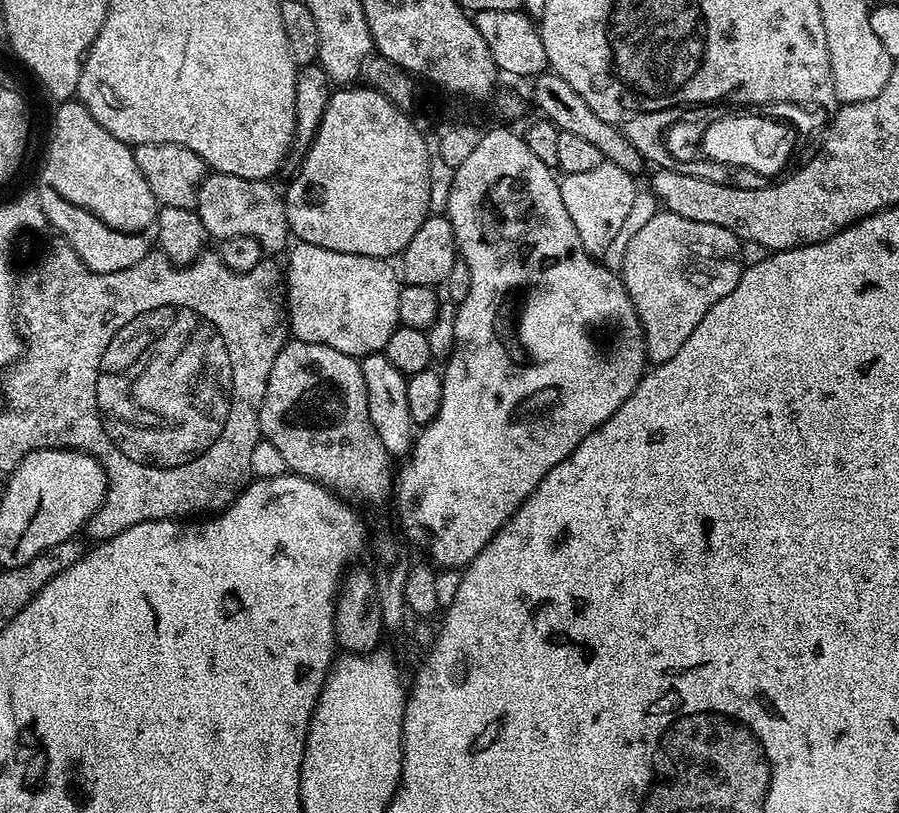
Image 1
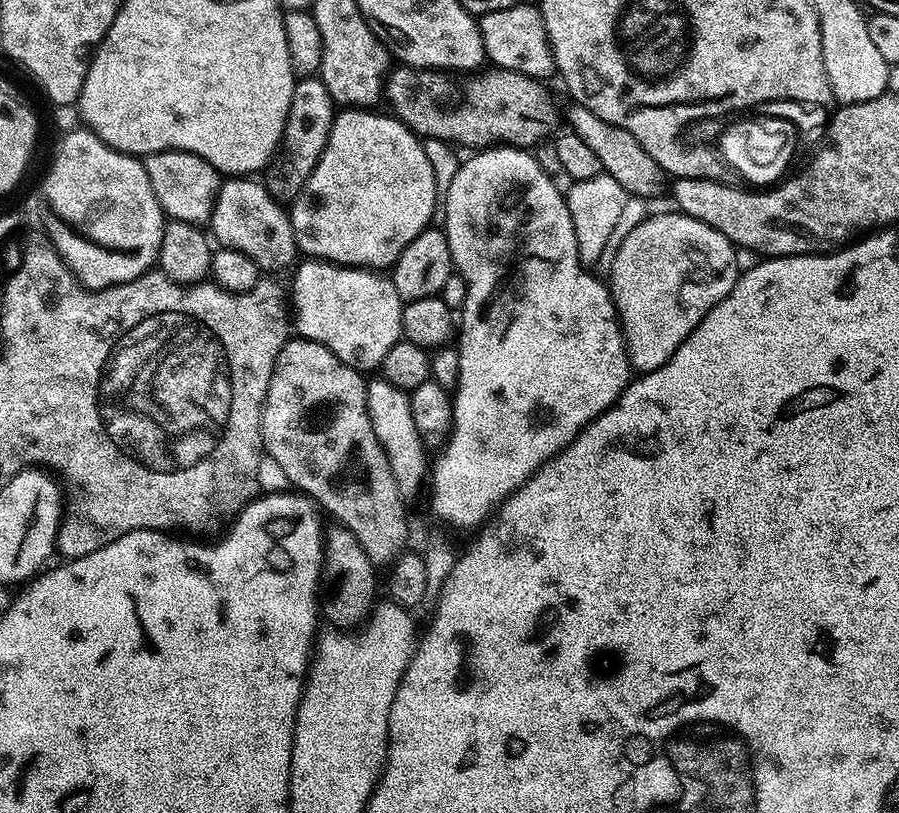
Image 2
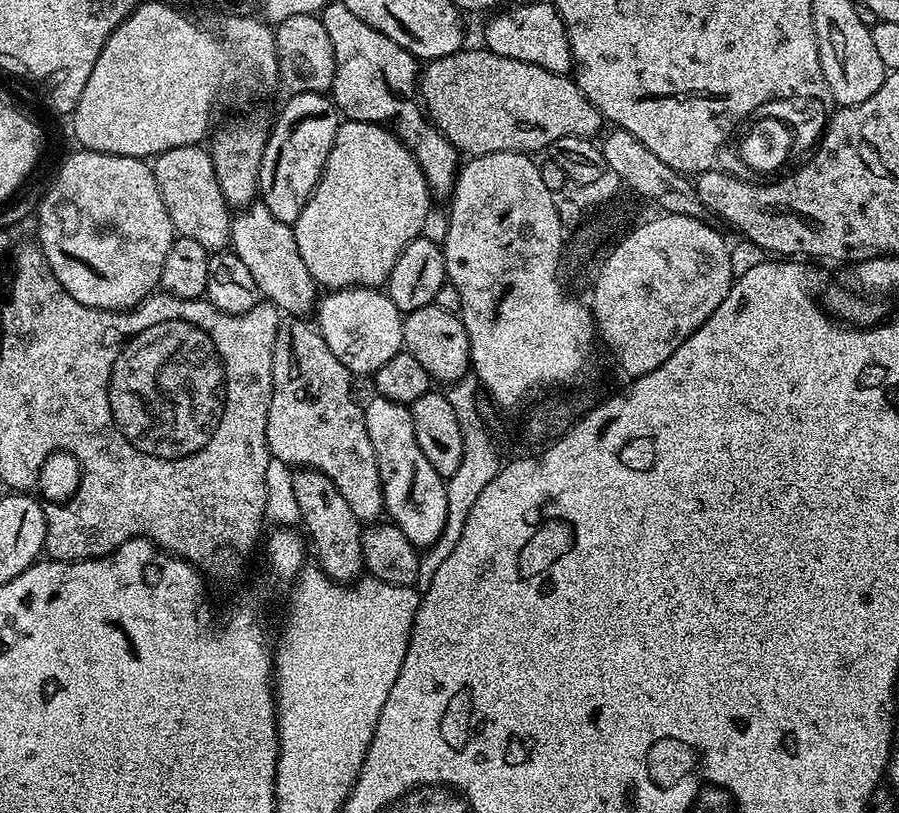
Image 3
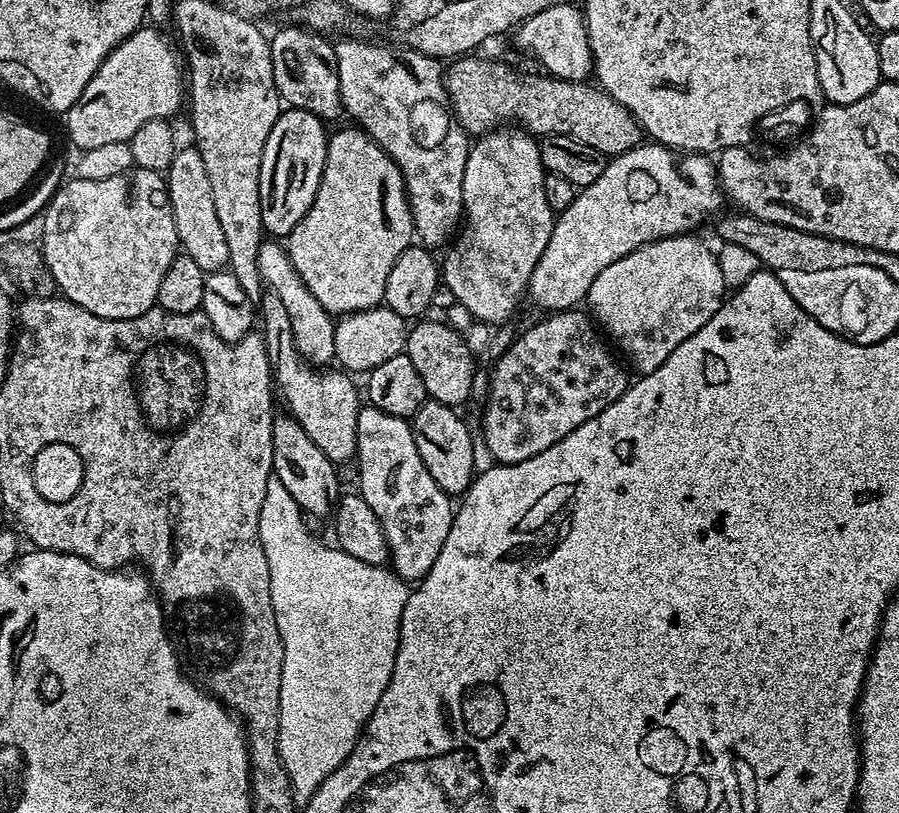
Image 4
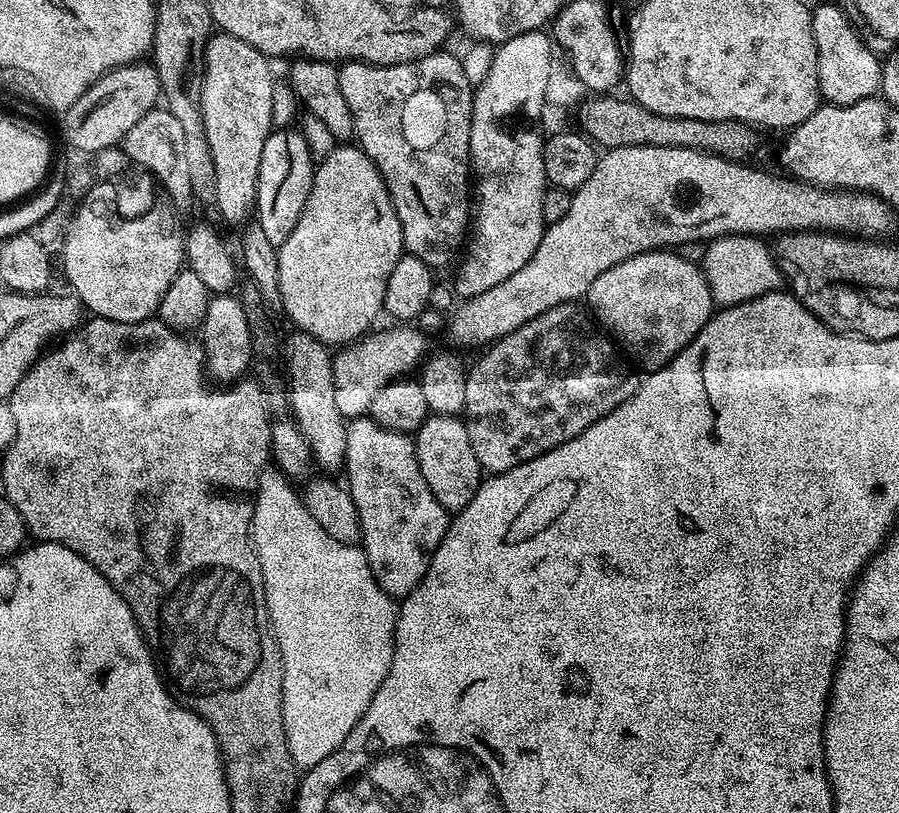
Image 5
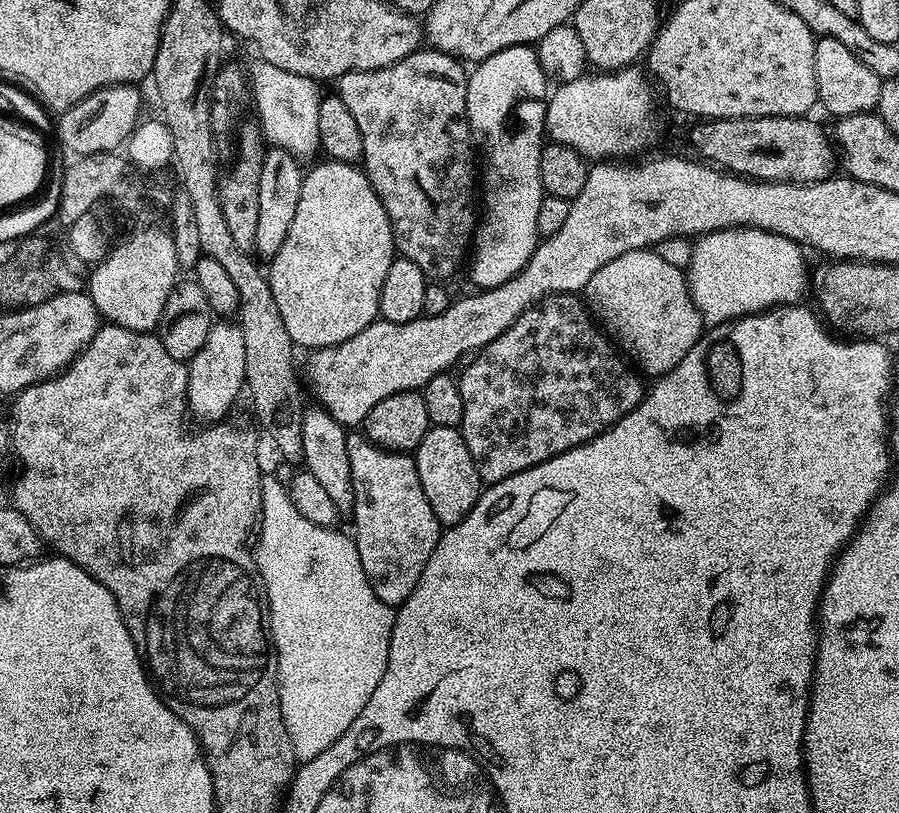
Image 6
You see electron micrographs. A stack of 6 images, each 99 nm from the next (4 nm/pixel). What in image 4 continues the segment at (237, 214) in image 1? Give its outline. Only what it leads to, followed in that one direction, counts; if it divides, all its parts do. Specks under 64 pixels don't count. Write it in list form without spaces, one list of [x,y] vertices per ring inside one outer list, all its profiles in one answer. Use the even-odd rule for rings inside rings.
[[[265,240],[260,244],[258,252],[258,270],[257,275],[266,284],[264,285],[269,291],[273,292],[282,306],[286,309],[286,314],[290,317],[290,328],[294,333],[294,344],[301,357],[313,366],[326,366],[329,361],[335,359],[335,321],[326,309],[318,302],[318,298],[314,294],[310,294],[310,290],[302,282],[301,276],[294,270],[293,264],[289,260],[287,249],[276,240]]]

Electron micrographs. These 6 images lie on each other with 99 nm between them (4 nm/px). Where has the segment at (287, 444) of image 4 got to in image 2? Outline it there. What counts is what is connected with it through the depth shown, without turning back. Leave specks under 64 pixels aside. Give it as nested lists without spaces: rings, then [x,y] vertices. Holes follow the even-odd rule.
[[[335,526],[336,528],[327,529],[326,539],[324,542],[324,571],[323,579],[328,584],[328,605],[323,605],[322,612],[333,620],[333,625],[340,628],[348,628],[357,624],[358,620],[363,621],[365,617],[371,613],[374,605],[377,603],[376,597],[376,572],[371,558],[366,554],[366,550],[362,550],[362,546],[358,542],[358,538],[354,538],[354,534],[348,528],[343,526]]]

